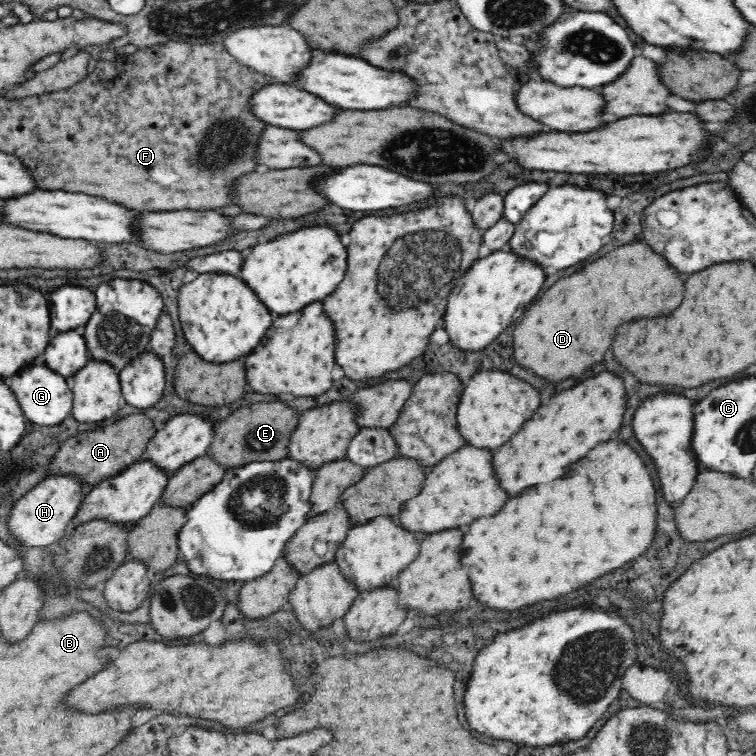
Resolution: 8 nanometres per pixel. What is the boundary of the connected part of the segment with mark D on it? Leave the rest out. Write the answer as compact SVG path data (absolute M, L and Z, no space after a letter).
M648 244L620 246L582 270L560 278L532 304L514 330L516 360L552 382L584 372L610 350L614 328L634 318L670 314L684 298L684 280Z

